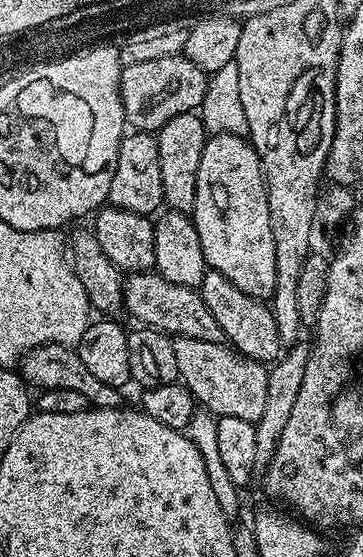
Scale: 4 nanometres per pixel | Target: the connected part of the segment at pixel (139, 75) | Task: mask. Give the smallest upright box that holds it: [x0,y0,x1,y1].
[120,53,209,132]

